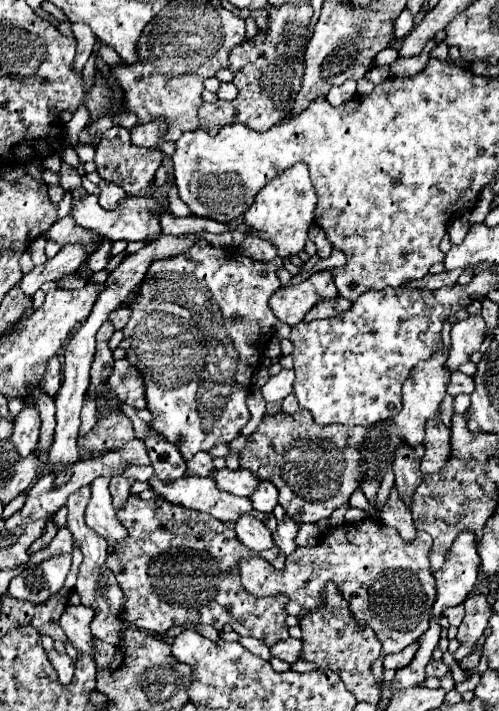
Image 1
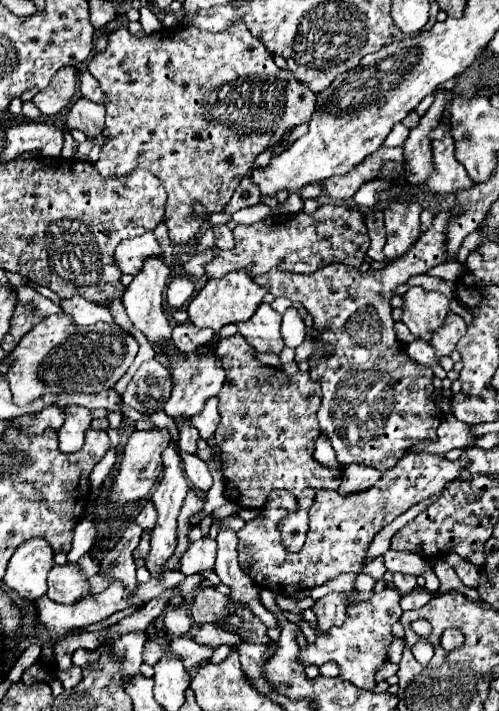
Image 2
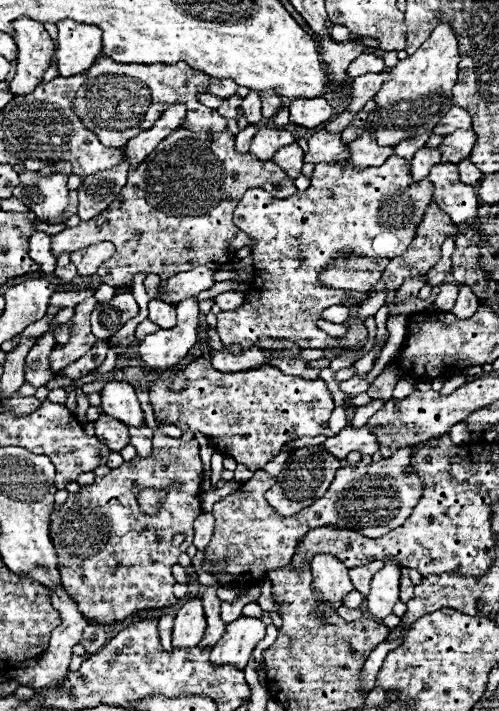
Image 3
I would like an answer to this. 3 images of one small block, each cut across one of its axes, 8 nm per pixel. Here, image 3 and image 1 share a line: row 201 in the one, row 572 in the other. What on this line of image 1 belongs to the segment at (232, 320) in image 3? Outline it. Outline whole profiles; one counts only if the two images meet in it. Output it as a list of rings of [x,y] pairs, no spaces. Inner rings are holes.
[[[362,520],[358,524],[342,524],[338,530],[328,530],[322,534],[322,540],[316,548],[298,548],[294,554],[286,558],[286,568],[284,570],[274,570],[264,558],[260,556],[246,556],[240,560],[240,576],[244,588],[252,596],[274,596],[274,594],[284,594],[290,600],[296,600],[304,610],[324,610],[324,588],[328,582],[336,584],[338,592],[344,596],[348,602],[348,610],[352,612],[354,620],[358,620],[360,626],[370,626],[378,640],[382,642],[382,656],[372,665],[372,673],[378,684],[382,684],[383,679],[383,659],[386,654],[400,652],[406,646],[414,644],[424,630],[428,630],[428,618],[430,610],[436,598],[436,584],[434,576],[428,564],[428,552],[432,548],[432,536],[426,532],[418,532],[416,540],[404,542],[396,530],[384,526],[380,520]]]

